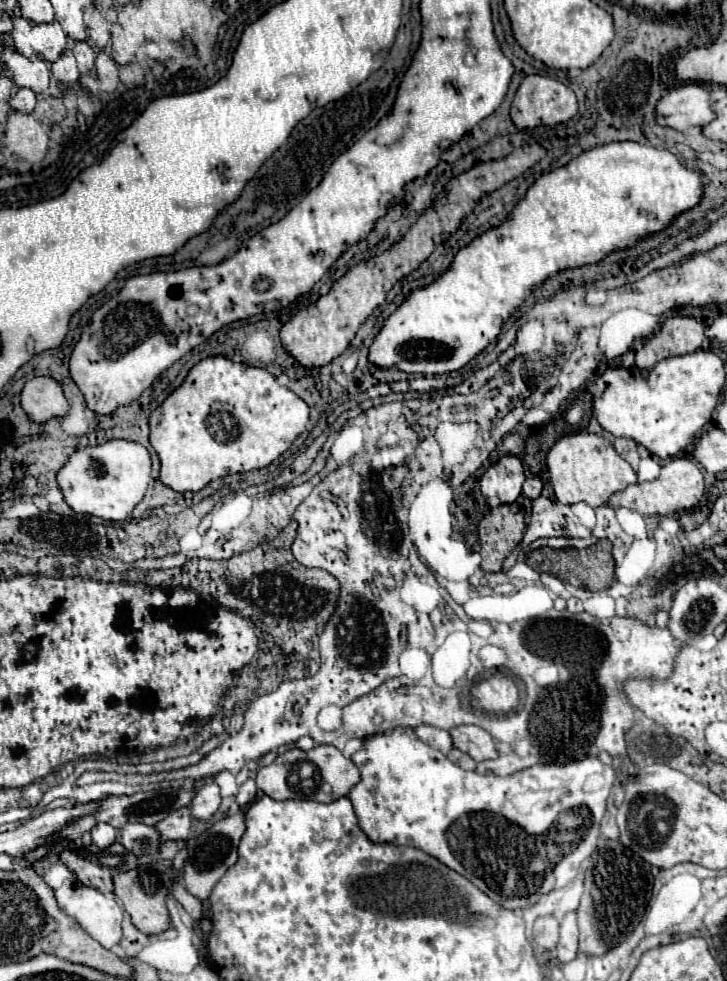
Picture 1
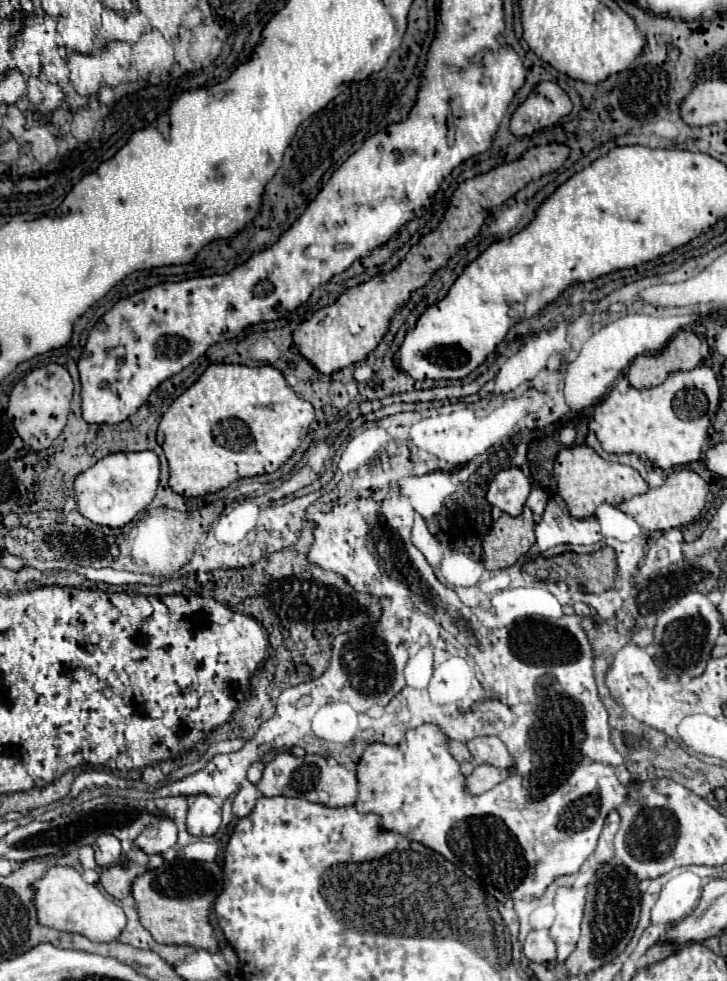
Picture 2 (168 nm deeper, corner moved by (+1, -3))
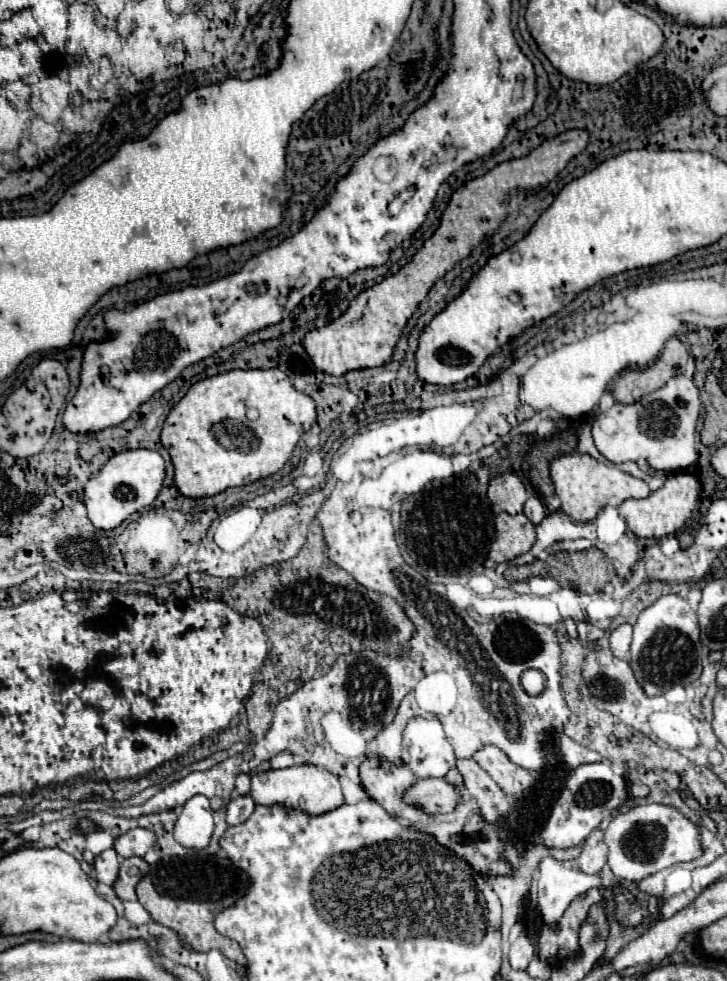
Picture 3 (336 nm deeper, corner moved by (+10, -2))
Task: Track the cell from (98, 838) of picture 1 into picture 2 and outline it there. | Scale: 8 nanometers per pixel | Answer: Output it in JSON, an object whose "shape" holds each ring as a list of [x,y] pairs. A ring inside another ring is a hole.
{"shape":[[[106,833],[98,835],[98,839],[96,839],[96,843],[92,847],[96,851],[96,863],[102,869],[112,867],[120,859],[120,853],[122,853],[120,841],[116,837],[112,837],[112,835],[106,835]]]}

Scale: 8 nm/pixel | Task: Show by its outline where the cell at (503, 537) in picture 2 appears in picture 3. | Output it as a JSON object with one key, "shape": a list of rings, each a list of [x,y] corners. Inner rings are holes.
{"shape":[[[497,514],[495,540],[489,550],[489,560],[511,562],[535,544],[535,526],[525,514]]]}

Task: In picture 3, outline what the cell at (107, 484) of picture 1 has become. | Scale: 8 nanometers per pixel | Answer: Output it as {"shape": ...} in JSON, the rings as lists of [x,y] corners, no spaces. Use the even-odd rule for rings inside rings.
{"shape":[[[125,450],[107,460],[107,464],[89,478],[83,490],[87,516],[95,528],[113,530],[131,514],[147,508],[159,494],[165,478],[165,462],[155,450]]]}

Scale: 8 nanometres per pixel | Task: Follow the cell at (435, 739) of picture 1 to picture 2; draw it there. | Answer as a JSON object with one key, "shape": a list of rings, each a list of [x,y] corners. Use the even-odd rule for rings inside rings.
{"shape":[[[448,741],[448,747],[450,747],[450,753],[452,757],[458,761],[458,763],[464,763],[464,761],[470,761],[474,763],[472,759],[472,753],[468,751],[468,747],[464,743],[458,743],[458,741]]]}

